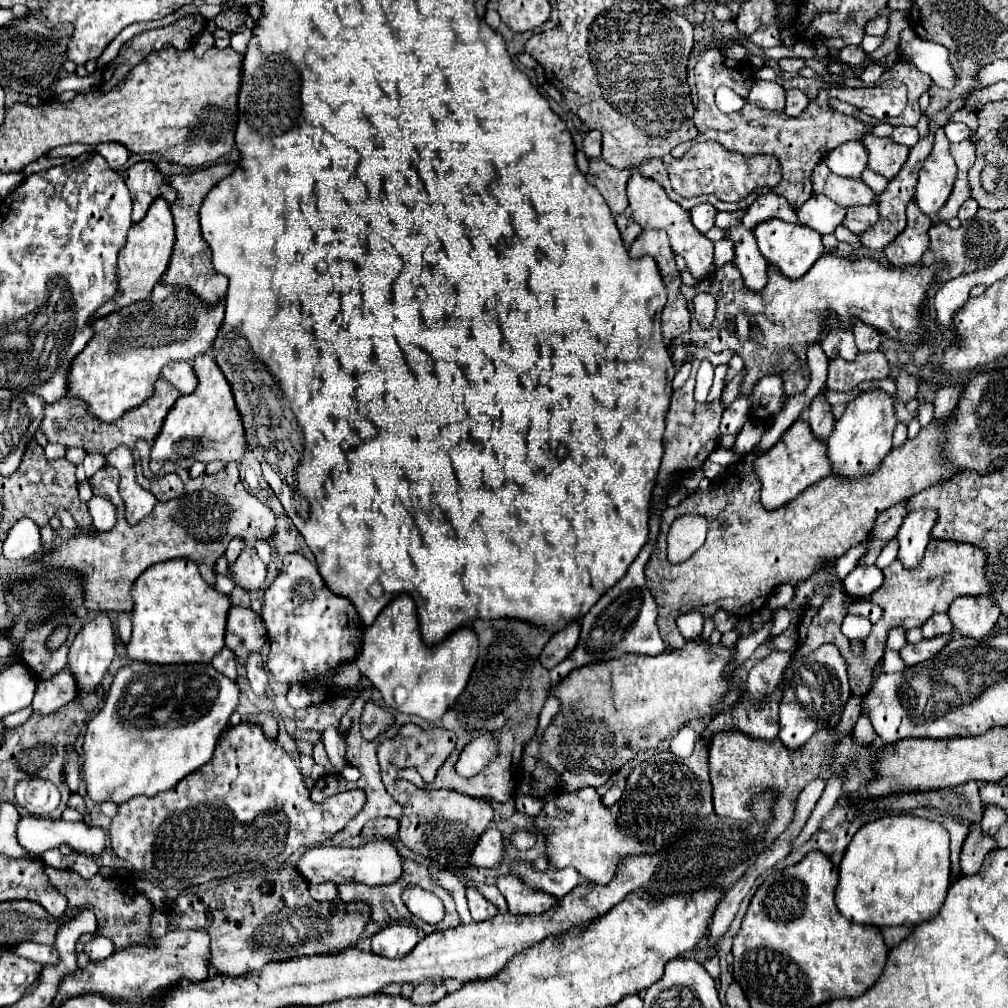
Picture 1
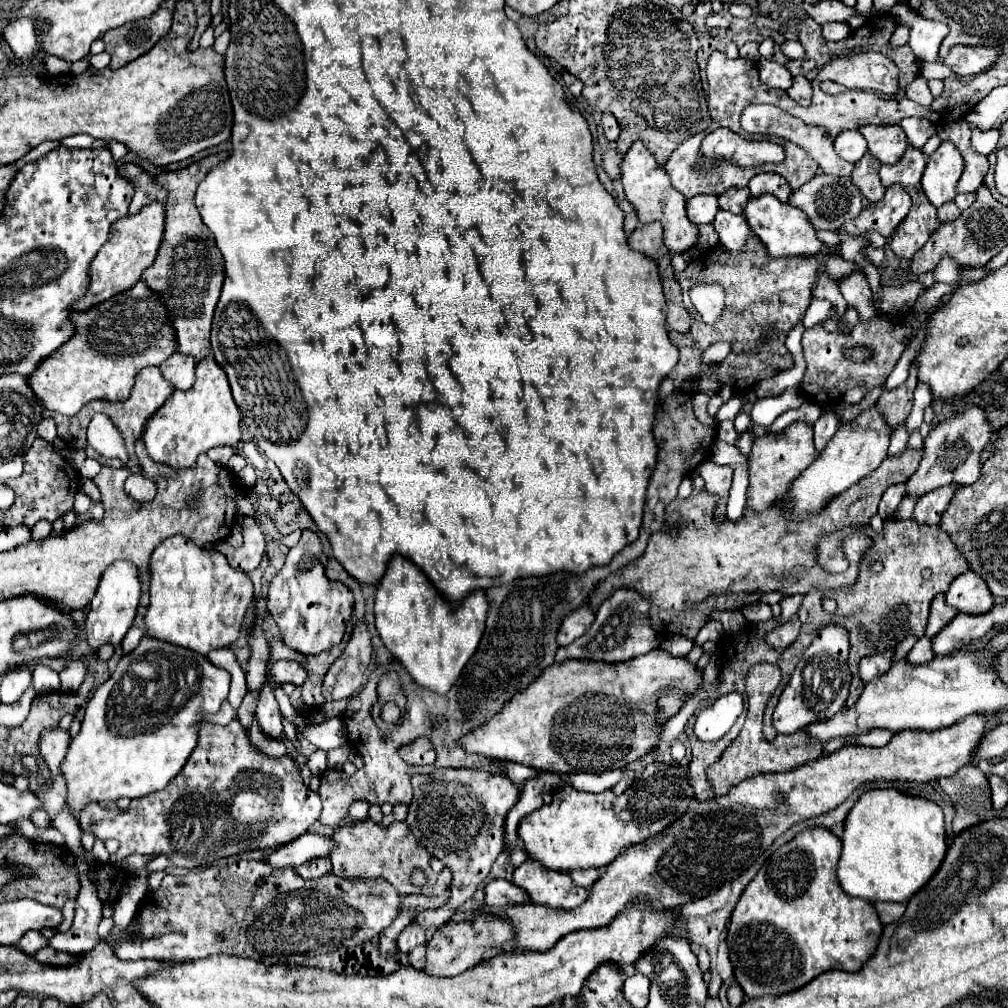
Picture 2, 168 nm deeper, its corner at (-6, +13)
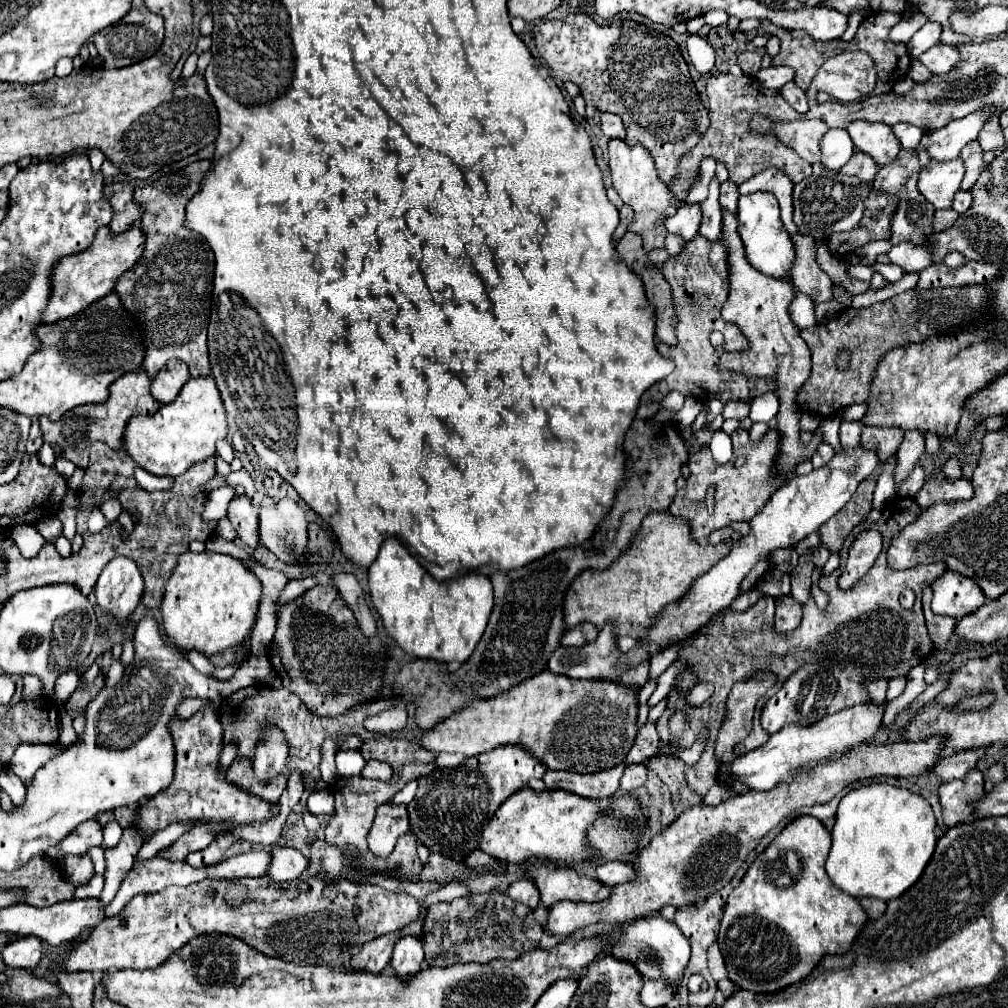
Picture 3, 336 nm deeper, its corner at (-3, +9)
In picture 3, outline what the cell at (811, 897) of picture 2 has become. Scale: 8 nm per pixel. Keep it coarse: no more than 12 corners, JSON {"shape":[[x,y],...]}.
{"shape":[[797,817],[729,895],[739,989],[779,993],[845,955],[867,913]]}

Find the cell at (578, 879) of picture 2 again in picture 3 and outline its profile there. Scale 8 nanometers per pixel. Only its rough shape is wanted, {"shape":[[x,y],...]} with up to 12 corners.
{"shape":[[609,861],[593,877],[613,887],[633,879],[631,863]]}

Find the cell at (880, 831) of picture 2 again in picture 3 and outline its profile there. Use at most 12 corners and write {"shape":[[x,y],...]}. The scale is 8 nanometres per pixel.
{"shape":[[877,783],[839,803],[825,869],[897,899],[937,845],[921,795]]}

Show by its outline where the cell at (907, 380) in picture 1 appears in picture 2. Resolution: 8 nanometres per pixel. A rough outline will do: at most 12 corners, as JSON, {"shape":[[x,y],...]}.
{"shape":[[918,369],[906,383],[878,399],[884,421],[894,431],[910,415]]}

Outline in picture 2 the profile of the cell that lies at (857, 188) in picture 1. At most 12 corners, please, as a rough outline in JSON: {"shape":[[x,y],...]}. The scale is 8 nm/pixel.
{"shape":[[748,105],[740,125],[800,145],[828,175],[850,177],[830,133],[776,105]]}

